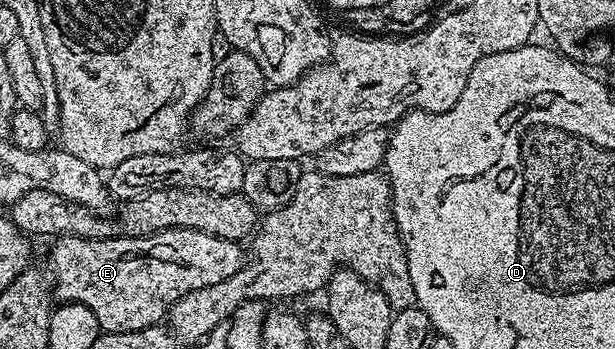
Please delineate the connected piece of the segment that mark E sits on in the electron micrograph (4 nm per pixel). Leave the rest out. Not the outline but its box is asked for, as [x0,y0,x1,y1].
[50,229,246,333]

